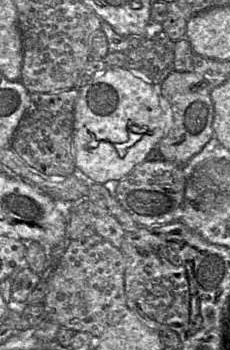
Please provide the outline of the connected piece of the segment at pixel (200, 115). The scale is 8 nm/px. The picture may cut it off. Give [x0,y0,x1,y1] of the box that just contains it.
[157,70,214,166]

